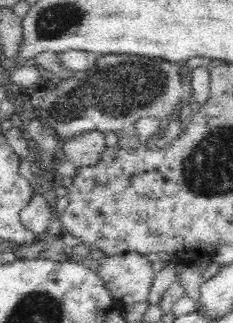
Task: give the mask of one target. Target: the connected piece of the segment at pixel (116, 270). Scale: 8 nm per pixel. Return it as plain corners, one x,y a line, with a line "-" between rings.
129,251
123,255
105,256
98,263
96,274
110,291
114,300
119,299
126,306
141,302
147,303
156,274
147,256
139,255
136,251

